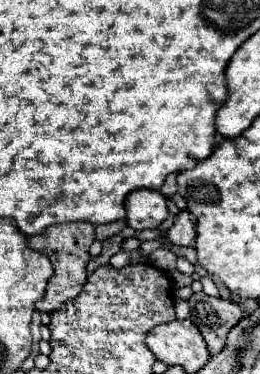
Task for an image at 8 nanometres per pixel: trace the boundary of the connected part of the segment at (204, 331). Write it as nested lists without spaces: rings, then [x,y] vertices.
[[[195,293],[189,299],[189,305],[191,305],[191,321],[201,331],[201,335],[209,347],[209,355],[211,357],[219,355],[225,345],[227,333],[243,317],[241,307],[233,301],[215,299],[205,293]]]

